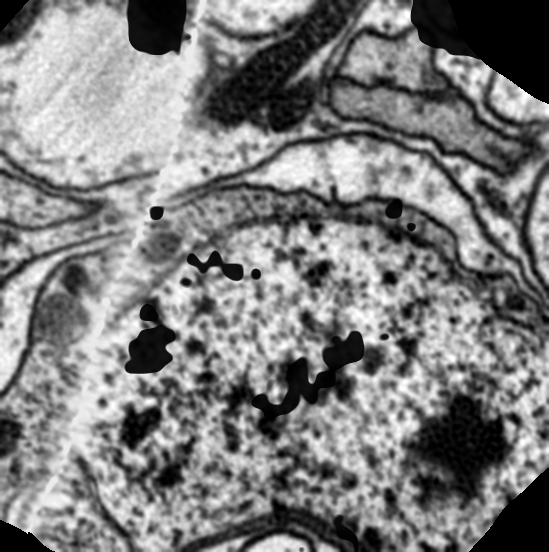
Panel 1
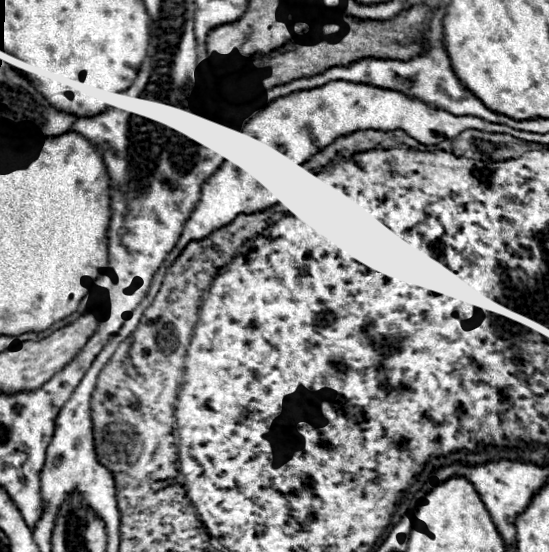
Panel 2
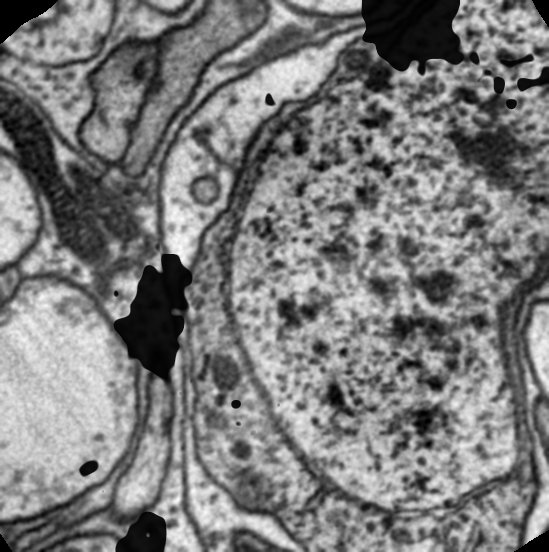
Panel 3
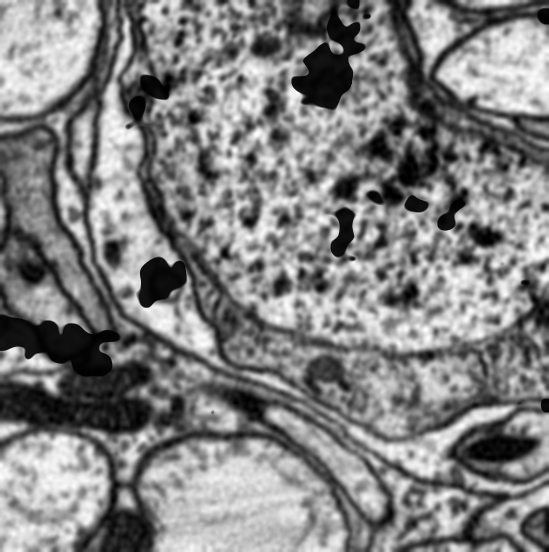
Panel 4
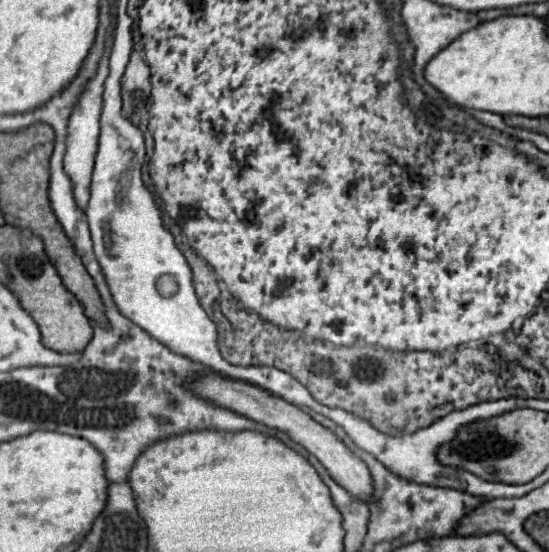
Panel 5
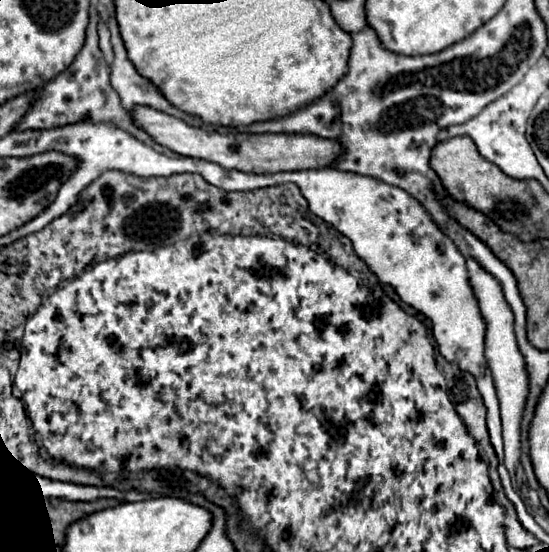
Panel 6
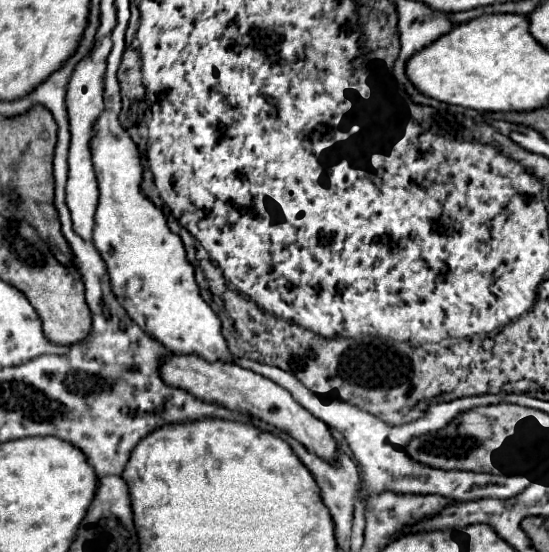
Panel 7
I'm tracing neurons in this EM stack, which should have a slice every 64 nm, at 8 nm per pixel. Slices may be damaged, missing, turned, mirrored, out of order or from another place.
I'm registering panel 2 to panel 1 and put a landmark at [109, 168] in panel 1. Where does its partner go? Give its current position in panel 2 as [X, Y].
[72, 286]

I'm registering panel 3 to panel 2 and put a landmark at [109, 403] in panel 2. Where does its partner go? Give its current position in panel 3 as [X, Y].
[221, 467]

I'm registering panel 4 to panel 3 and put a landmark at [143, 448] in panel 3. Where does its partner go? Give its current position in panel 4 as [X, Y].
[345, 481]

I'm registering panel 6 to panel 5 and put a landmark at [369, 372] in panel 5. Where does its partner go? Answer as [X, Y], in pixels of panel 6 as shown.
[153, 217]

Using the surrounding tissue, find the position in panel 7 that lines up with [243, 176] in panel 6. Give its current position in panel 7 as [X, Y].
[271, 381]

